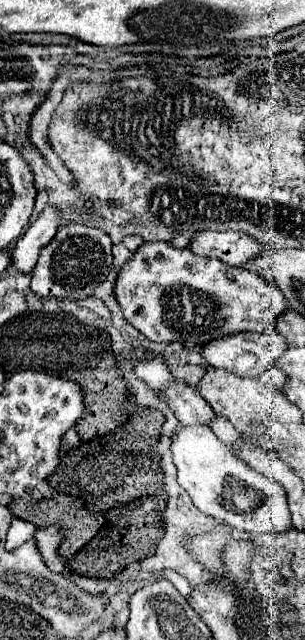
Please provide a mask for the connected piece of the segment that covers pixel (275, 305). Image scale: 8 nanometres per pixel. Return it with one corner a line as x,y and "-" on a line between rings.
145,242
117,274
115,294
125,318
149,340
181,342
187,346
203,346
201,342
245,330
265,332
275,328
275,318
287,310
281,290
255,272
241,266
227,266
217,258
197,256
187,248
173,248
169,242

